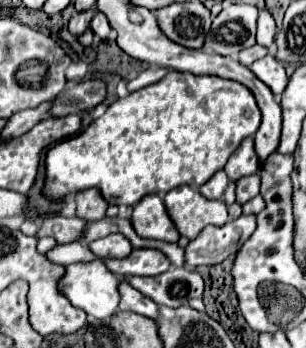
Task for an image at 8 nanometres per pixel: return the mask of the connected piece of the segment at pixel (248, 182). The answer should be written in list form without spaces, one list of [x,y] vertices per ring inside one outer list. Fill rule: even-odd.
[[[245,176],[237,182],[237,202],[243,206],[245,202],[249,202],[251,198],[255,198],[259,194],[259,176]]]

